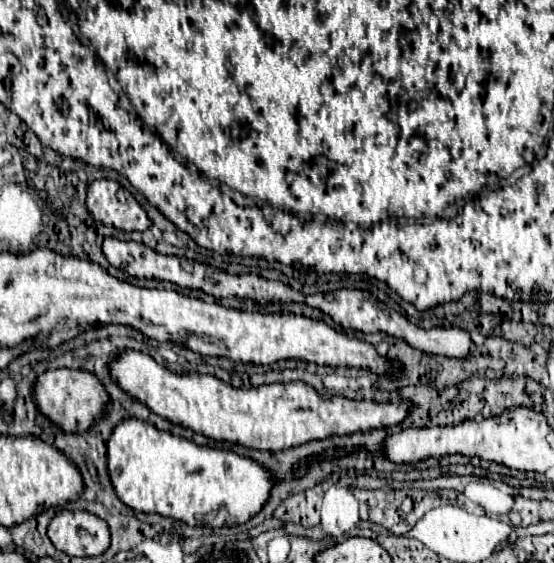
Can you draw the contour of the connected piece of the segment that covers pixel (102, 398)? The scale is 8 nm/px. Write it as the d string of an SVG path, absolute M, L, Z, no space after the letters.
M58 368L58 370L46 370L36 378L32 386L32 400L36 410L48 420L52 420L64 432L84 432L104 412L108 394L104 392L104 386L96 380L96 376L84 370Z

